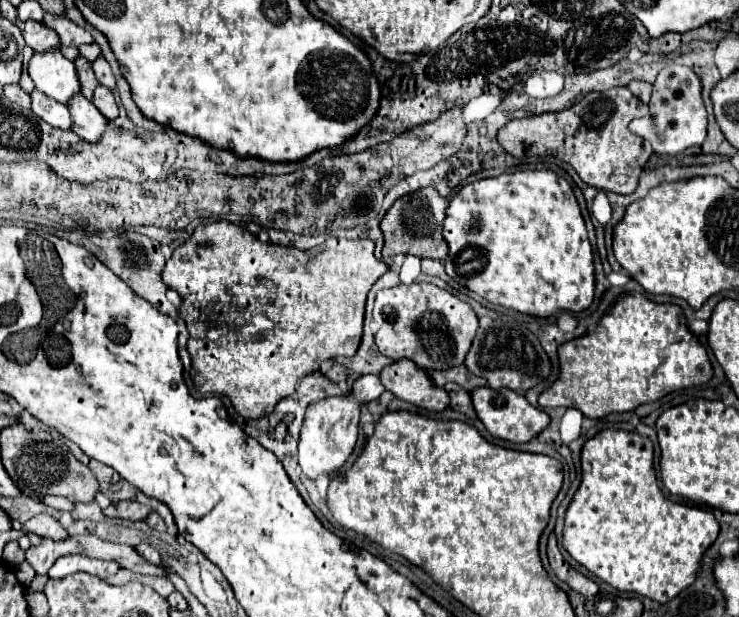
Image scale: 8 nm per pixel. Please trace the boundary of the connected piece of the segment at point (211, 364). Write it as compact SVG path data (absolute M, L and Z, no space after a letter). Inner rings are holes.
M216 221L210 225L200 225L196 227L194 235L190 237L190 241L186 241L184 245L176 247L172 257L166 261L166 267L162 271L162 281L174 289L180 297L182 297L182 305L180 305L180 317L186 321L190 339L188 339L188 351L192 357L192 371L190 377L194 381L194 385L202 391L202 393L214 393L214 395L226 395L234 409L244 417L244 419L260 419L268 413L274 411L276 403L284 397L290 397L296 389L296 383L304 377L314 373L316 369L320 369L320 365L326 359L336 359L336 357L352 357L358 349L360 337L362 337L362 321L364 321L364 305L366 305L366 295L370 291L370 287L378 281L378 277L382 277L388 271L388 265L378 261L374 257L374 243L370 239L338 239L338 237L330 237L326 243L308 249L308 251L300 251L296 247L284 247L284 245L274 245L274 243L262 243L256 235L252 235L250 231L228 223L228 221ZM254 315L264 315L272 321L272 329L262 331L252 323Z

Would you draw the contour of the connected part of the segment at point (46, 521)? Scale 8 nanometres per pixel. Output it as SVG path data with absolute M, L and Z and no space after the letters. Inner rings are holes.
M42 513L42 515L36 515L36 517L28 519L24 523L24 531L36 533L36 535L46 537L46 539L54 539L54 541L62 541L62 539L68 537L68 531L48 513Z

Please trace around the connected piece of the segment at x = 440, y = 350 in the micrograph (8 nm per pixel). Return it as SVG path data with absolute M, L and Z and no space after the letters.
M432 283L398 285L378 291L374 303L374 321L378 325L374 341L382 355L394 361L406 357L426 371L442 371L464 363L478 329L474 309L466 301Z

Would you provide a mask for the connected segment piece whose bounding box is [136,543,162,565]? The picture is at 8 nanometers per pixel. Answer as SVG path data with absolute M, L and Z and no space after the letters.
M142 543L142 545L138 545L138 547L136 547L136 551L138 551L138 553L140 553L140 555L144 557L144 559L148 559L148 561L152 561L154 565L156 565L156 563L162 563L162 561L160 561L160 555L158 555L158 551L156 551L154 547L150 547L150 545L146 545L146 543Z

